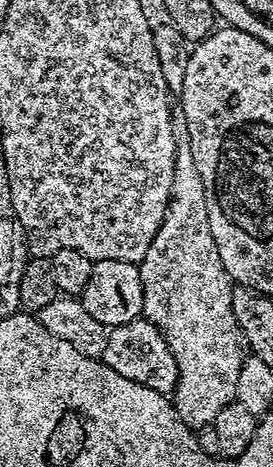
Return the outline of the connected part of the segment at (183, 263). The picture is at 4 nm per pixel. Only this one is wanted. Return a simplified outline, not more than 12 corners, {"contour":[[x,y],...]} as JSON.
{"contour":[[193,148],[138,263],[143,317],[179,379],[179,419],[210,427],[245,361],[233,283]]}

